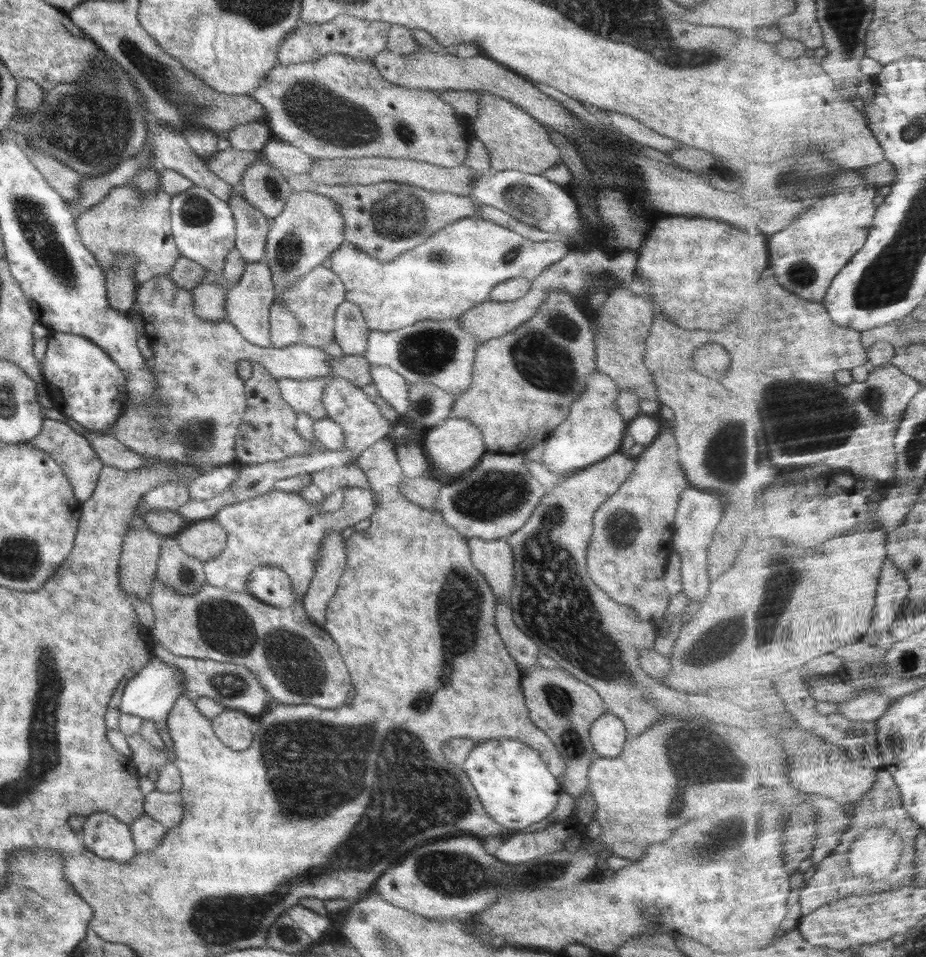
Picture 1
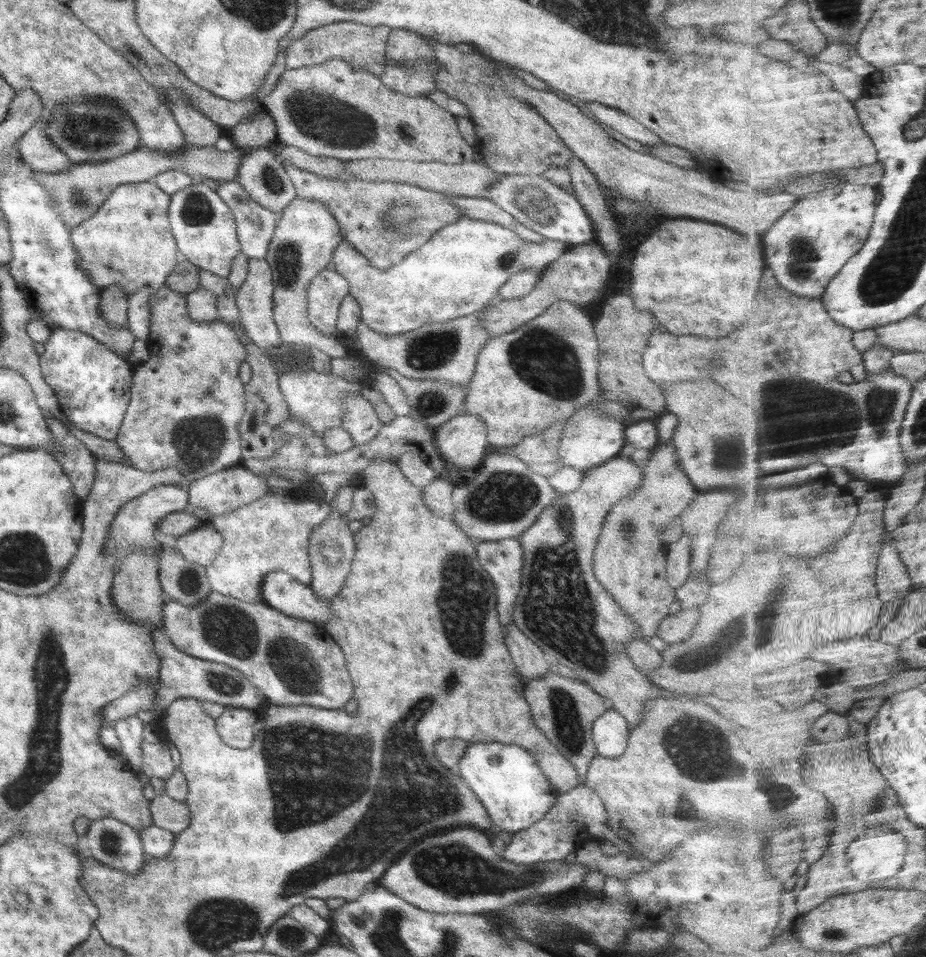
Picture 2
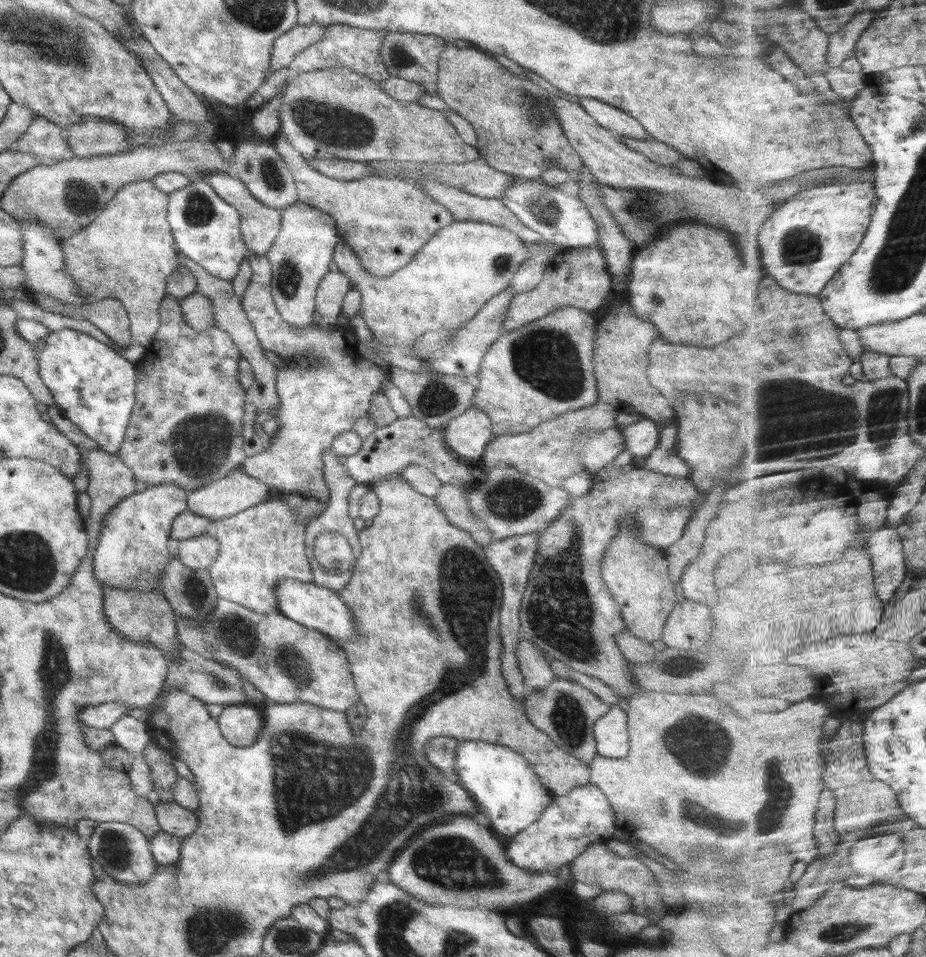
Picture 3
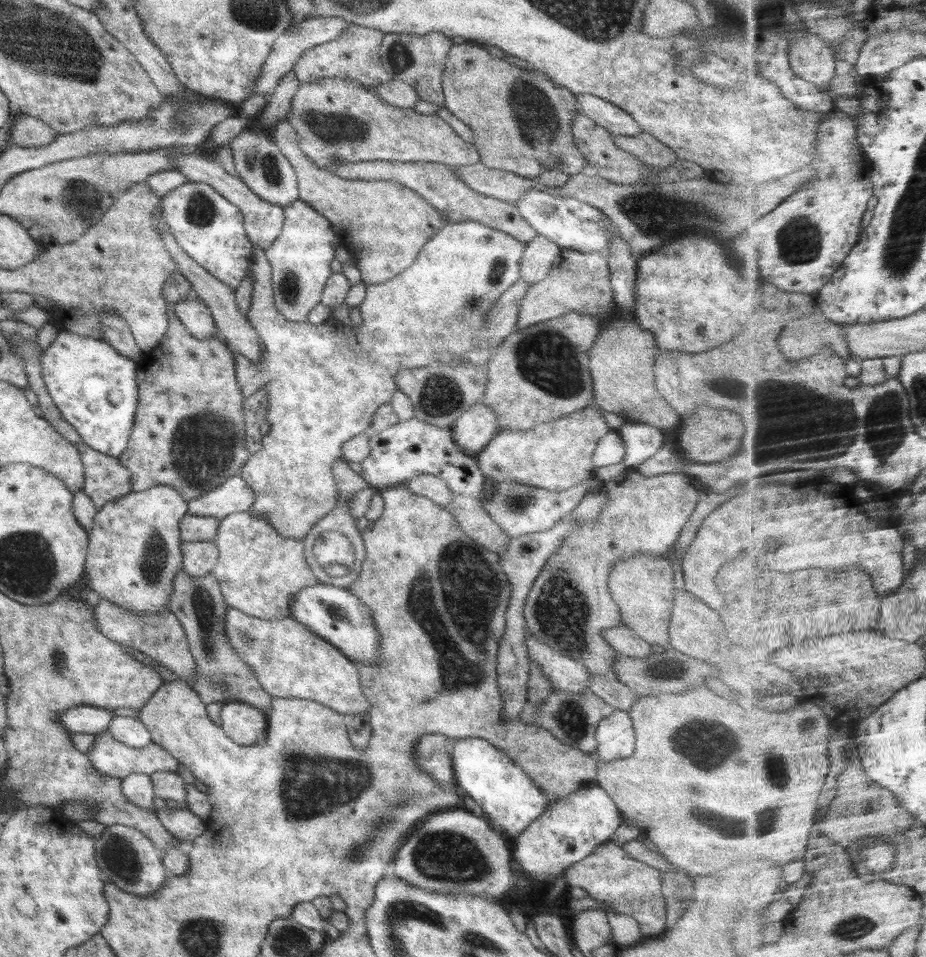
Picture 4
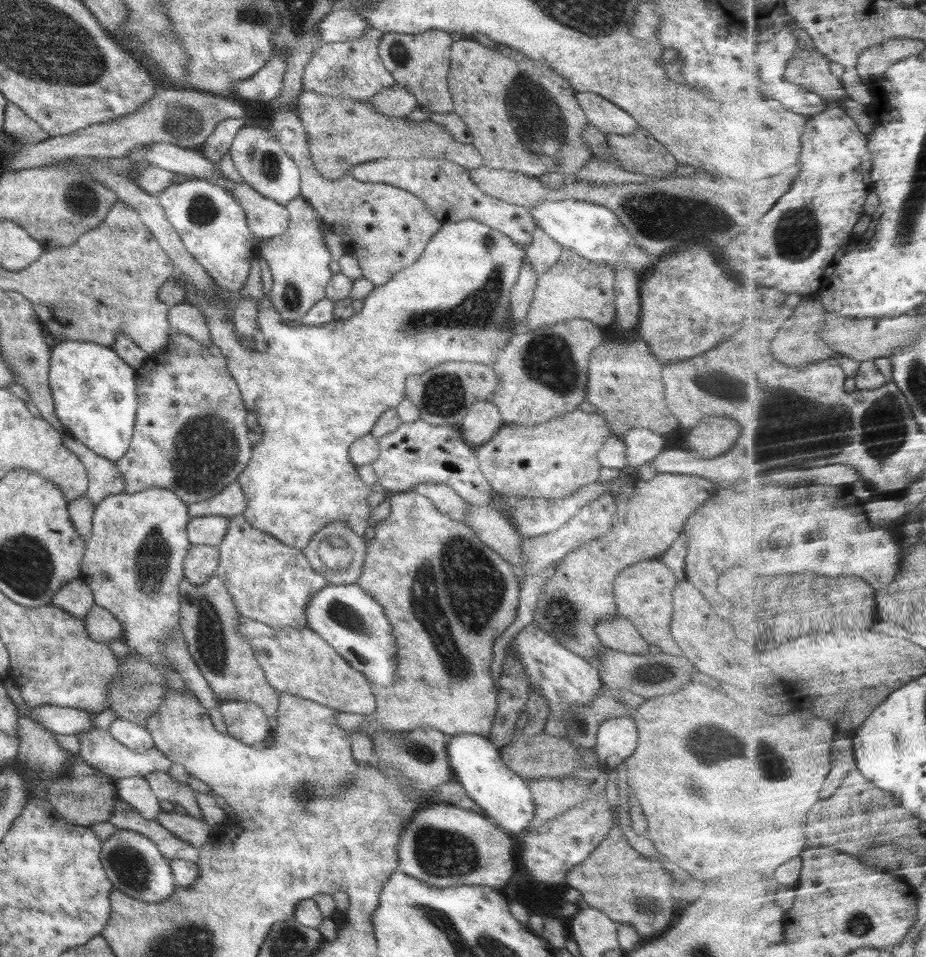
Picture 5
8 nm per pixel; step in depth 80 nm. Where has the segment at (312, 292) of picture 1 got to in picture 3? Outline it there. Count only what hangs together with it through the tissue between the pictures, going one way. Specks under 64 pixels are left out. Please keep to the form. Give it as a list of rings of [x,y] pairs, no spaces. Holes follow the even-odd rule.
[[[328,271],[320,281],[315,298],[315,311],[322,316],[316,325],[329,329],[338,325],[344,297],[351,289],[350,280],[340,271]]]

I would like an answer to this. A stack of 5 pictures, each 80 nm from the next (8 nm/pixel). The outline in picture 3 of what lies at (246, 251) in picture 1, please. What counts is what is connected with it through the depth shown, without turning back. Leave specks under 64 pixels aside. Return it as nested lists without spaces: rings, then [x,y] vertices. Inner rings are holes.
[[[208,174],[206,181],[214,190],[215,193],[225,200],[228,204],[231,204],[240,215],[240,234],[242,234],[242,242],[248,247],[249,252],[252,251],[257,255],[265,255],[269,250],[278,233],[280,233],[281,213],[275,208],[262,204],[259,200],[256,200],[250,191],[246,188],[246,185],[233,174]]]

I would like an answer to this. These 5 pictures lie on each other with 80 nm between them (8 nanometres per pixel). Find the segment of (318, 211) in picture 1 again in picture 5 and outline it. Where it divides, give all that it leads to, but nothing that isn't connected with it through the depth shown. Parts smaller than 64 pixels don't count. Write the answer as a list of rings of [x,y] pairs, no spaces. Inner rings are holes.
[[[298,195],[288,202],[288,229],[270,240],[259,242],[259,256],[264,257],[273,280],[270,289],[270,300],[282,319],[289,322],[299,320],[318,302],[325,297],[328,281],[333,275],[328,267],[331,254],[324,243],[323,220],[316,209],[302,196]]]

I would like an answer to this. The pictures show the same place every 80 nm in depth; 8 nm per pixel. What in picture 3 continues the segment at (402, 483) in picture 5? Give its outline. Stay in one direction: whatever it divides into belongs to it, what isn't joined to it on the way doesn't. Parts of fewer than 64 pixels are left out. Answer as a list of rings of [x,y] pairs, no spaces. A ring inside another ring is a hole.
[[[412,415],[397,418],[392,424],[382,428],[376,427],[374,432],[363,440],[359,452],[346,457],[338,455],[338,458],[358,485],[369,487],[387,474],[401,474],[409,464],[425,466],[442,483],[453,484],[463,491],[471,490],[478,481],[470,471],[473,466],[467,461],[461,461],[449,450],[443,439],[442,429],[430,428],[423,420],[418,420]]]

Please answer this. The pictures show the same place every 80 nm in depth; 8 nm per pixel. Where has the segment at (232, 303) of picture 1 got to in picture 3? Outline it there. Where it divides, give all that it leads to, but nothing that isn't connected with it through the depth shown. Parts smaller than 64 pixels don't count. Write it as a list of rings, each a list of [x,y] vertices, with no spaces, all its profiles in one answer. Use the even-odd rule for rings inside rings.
[[[248,252],[245,259],[251,266],[251,281],[240,298],[245,315],[251,322],[252,328],[264,350],[274,352],[283,360],[287,367],[277,368],[276,392],[280,399],[280,408],[275,419],[279,422],[278,431],[271,438],[271,445],[260,454],[246,457],[240,469],[248,476],[263,482],[269,490],[269,498],[282,500],[293,508],[296,519],[308,523],[310,518],[324,512],[328,506],[330,491],[323,477],[323,452],[329,450],[337,434],[352,431],[355,420],[369,412],[373,394],[379,394],[383,382],[387,380],[389,366],[384,357],[379,357],[366,343],[358,340],[352,326],[334,326],[327,328],[316,324],[308,325],[303,329],[295,329],[284,322],[277,311],[271,295],[272,269],[266,255],[257,255]],[[293,356],[301,356],[300,363],[287,361]]]

